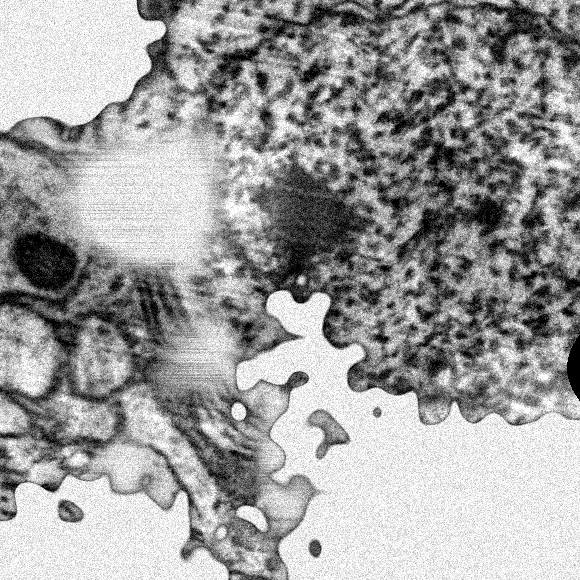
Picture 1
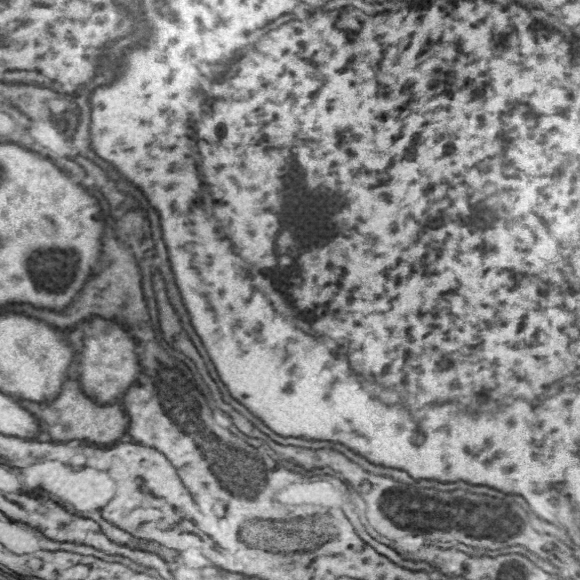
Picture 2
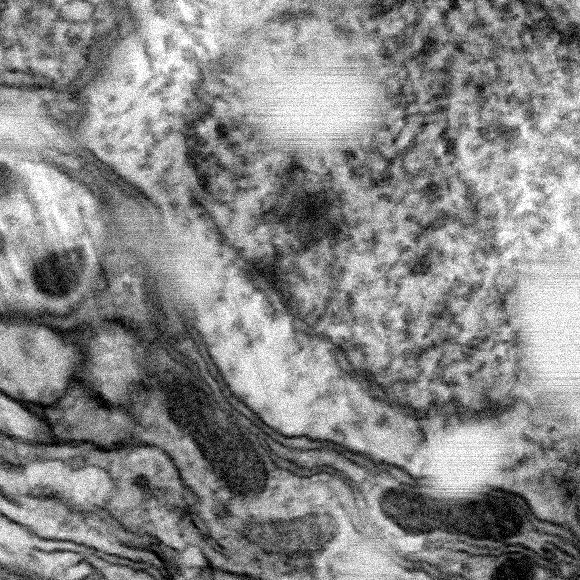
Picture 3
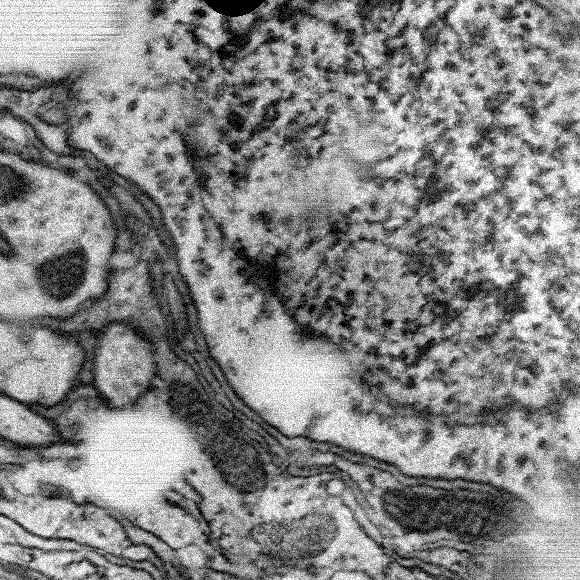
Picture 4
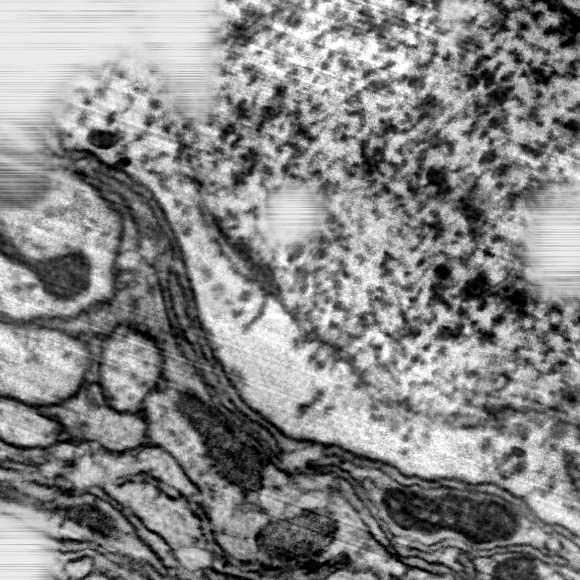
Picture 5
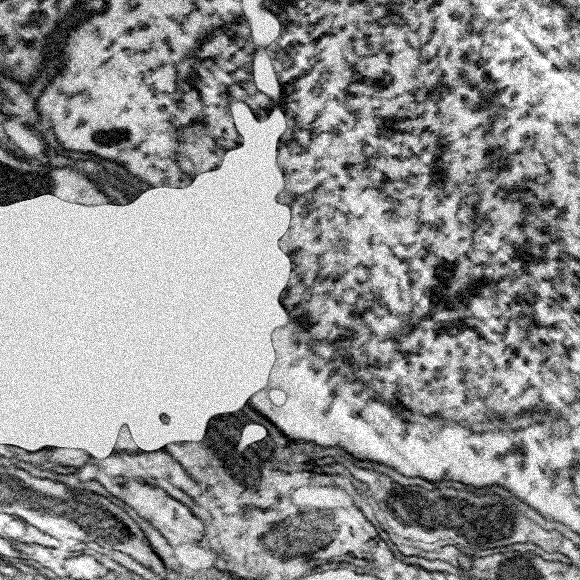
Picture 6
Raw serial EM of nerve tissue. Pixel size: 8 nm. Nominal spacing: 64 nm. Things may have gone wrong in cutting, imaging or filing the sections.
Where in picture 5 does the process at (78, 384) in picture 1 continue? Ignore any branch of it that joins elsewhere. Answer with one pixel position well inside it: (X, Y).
(131, 366)

